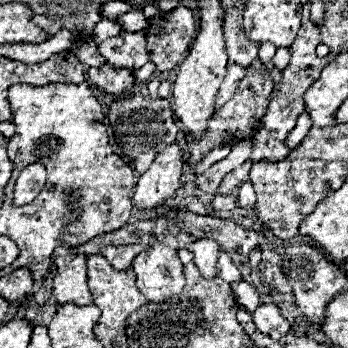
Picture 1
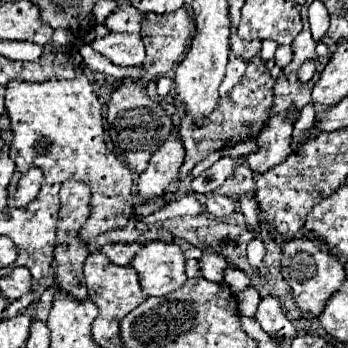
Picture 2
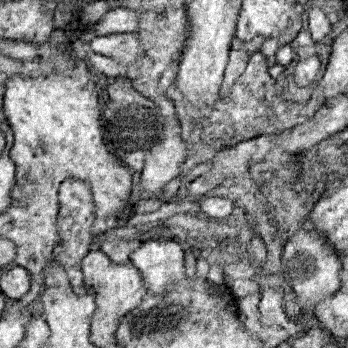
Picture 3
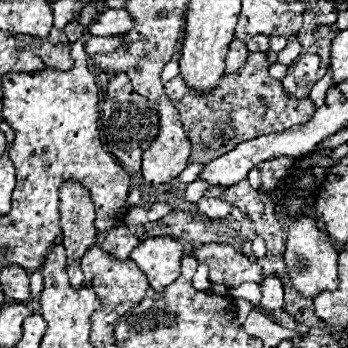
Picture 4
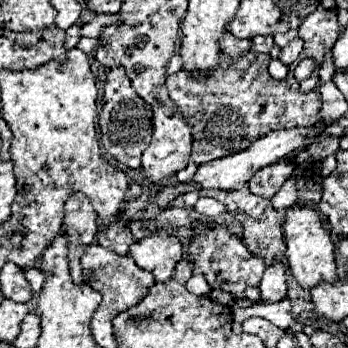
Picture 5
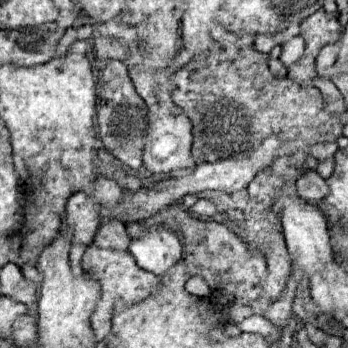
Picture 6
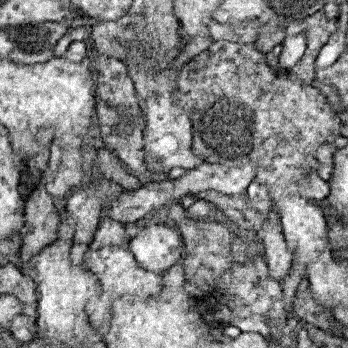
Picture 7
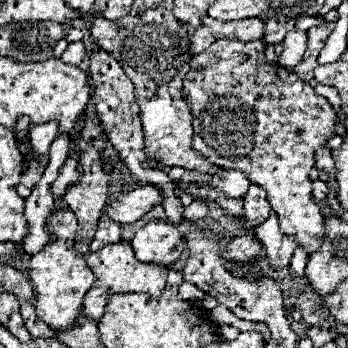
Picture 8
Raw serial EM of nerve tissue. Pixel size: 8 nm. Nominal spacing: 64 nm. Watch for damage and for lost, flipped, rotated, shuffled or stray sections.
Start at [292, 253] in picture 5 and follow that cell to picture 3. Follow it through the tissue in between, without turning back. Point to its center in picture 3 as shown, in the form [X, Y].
[310, 267]

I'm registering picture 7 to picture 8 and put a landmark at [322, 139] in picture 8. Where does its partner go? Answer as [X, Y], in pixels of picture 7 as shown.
[322, 139]

